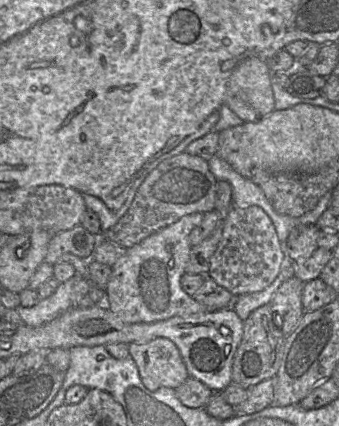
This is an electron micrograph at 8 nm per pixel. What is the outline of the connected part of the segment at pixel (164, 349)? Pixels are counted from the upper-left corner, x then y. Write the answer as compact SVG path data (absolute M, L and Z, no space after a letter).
M167 338L131 343L129 353L138 367L143 385L150 391L161 387L175 390L189 377L179 349Z

